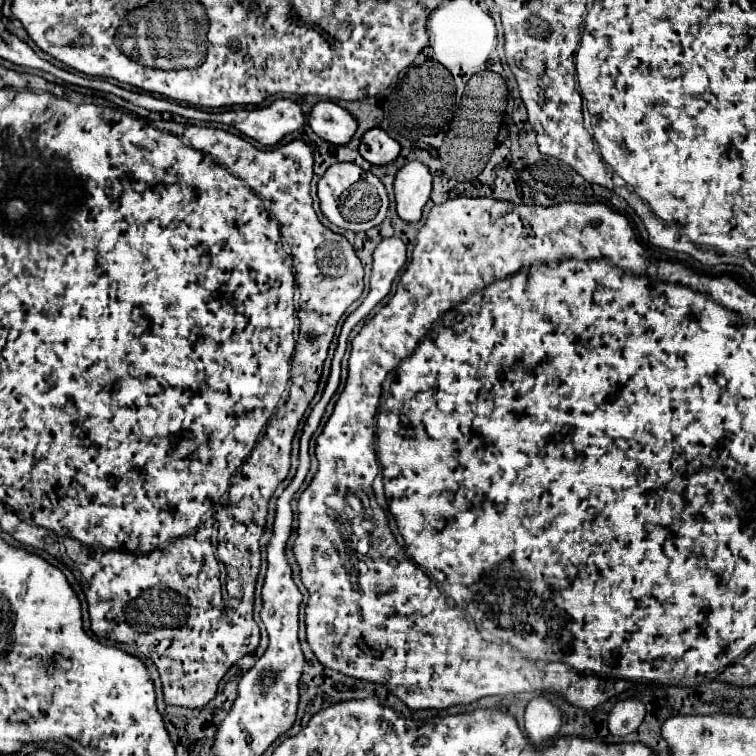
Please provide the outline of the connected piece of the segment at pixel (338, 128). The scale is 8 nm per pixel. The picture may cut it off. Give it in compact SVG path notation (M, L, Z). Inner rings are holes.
M319 101L309 115L311 129L333 145L345 145L357 131L357 121L349 111L333 101Z

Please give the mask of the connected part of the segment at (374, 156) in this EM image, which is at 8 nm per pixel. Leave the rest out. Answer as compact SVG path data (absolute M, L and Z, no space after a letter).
M379 127L369 129L361 143L359 143L359 153L365 161L369 161L371 165L387 165L389 161L397 159L401 147L395 139L391 139L385 131L381 131Z

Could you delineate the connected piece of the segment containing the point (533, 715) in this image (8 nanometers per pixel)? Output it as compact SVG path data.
M535 697L525 711L525 729L535 745L551 739L561 729L559 709L545 697Z

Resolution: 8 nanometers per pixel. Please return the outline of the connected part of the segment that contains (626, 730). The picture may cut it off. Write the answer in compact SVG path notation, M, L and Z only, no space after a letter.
M621 699L612 708L608 719L608 729L613 736L623 737L637 731L637 727L643 723L645 717L645 705L635 699Z

